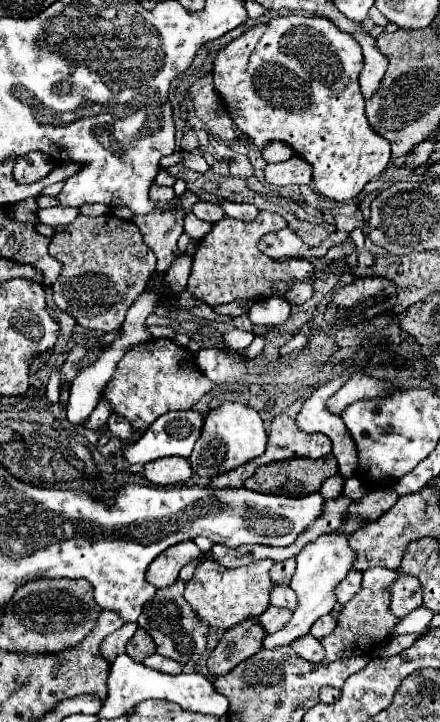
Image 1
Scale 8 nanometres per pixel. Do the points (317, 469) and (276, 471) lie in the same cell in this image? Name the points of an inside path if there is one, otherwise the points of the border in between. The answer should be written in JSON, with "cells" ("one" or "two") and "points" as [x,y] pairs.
{"cells":"one","points":[[295,465]]}

